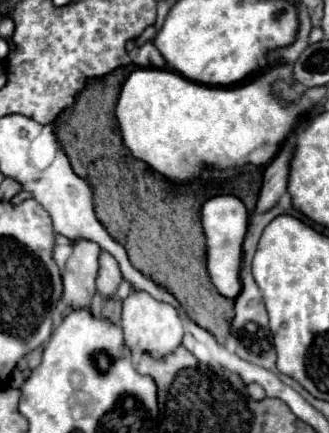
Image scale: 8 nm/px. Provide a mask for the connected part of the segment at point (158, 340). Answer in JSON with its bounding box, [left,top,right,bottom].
[121,291,183,357]

